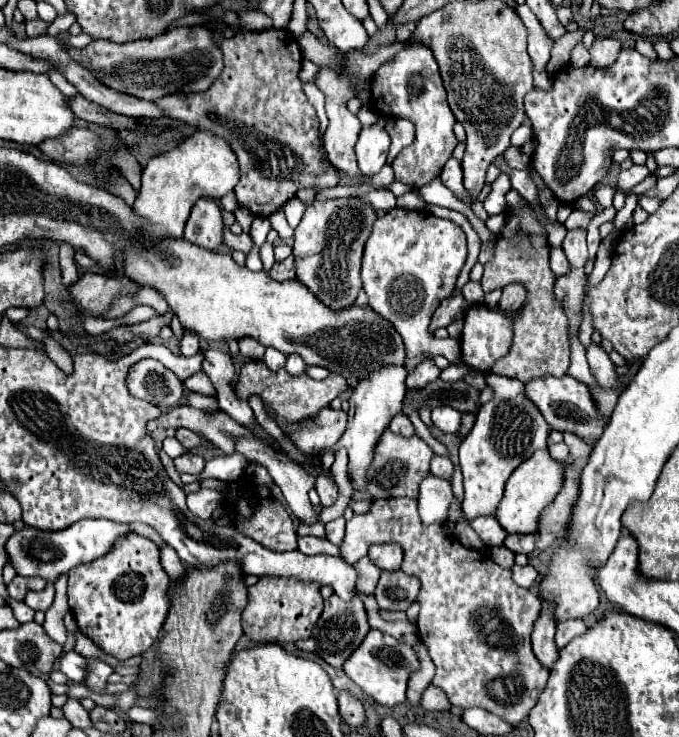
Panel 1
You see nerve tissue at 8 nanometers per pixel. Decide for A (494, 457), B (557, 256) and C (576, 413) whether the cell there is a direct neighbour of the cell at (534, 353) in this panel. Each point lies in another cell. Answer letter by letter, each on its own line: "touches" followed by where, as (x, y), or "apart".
A: touches (507, 376)
B: touches (550, 265)
C: touches (544, 376)

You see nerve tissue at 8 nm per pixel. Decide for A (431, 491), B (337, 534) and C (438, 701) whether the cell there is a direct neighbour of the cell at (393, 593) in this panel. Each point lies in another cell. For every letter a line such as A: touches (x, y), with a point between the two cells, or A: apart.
A: apart
B: apart
C: apart

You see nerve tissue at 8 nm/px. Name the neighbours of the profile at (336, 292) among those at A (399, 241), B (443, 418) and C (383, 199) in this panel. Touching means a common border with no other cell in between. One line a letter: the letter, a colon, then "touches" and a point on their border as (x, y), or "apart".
A: touches (362, 253)
B: apart
C: touches (365, 204)

